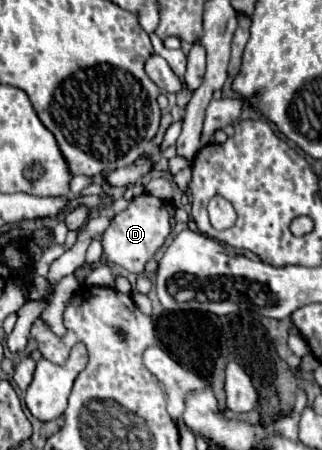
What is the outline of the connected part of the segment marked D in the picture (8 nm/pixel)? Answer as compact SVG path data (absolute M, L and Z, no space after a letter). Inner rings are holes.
M142 193L140 197L134 197L130 201L130 207L122 213L118 213L112 221L112 225L102 235L102 247L106 253L106 259L110 263L116 263L124 267L126 271L144 271L146 261L162 247L164 239L170 235L170 213L164 201L160 201L154 195Z

